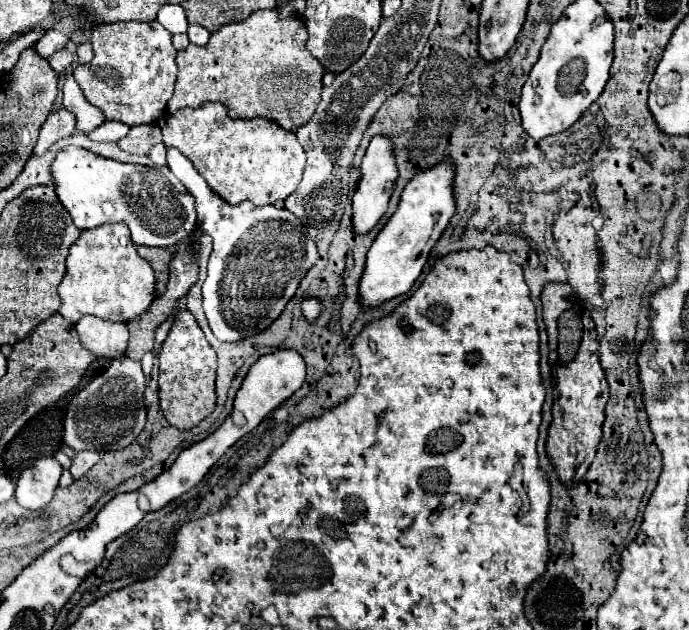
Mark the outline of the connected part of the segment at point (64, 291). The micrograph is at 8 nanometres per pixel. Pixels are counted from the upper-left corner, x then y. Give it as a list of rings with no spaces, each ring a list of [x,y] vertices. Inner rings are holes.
[[[102,224],[84,230],[70,246],[66,258],[66,276],[58,286],[62,306],[58,314],[76,324],[82,316],[92,314],[110,322],[128,322],[140,316],[154,300],[154,270],[138,256],[128,228],[124,224]]]

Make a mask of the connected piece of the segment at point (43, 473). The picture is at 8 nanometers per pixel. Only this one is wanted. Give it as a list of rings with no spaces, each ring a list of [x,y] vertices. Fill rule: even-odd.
[[[40,458],[34,466],[26,468],[16,484],[16,500],[28,510],[44,508],[58,488],[62,466],[54,458]]]

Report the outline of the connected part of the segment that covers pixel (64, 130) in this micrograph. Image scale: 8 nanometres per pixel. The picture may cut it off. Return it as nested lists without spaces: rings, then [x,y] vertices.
[[[66,108],[52,110],[40,128],[40,136],[38,136],[34,154],[44,154],[56,140],[70,136],[74,130],[76,130],[76,118]]]

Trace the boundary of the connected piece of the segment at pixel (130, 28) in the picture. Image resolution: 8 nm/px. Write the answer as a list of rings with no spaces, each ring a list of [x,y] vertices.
[[[156,20],[154,22],[114,22],[104,24],[100,28],[92,30],[92,48],[94,58],[90,64],[78,64],[72,72],[78,86],[82,88],[86,100],[90,104],[96,104],[106,114],[106,120],[118,120],[128,126],[138,124],[152,124],[154,120],[164,116],[164,108],[174,92],[174,80],[178,74],[176,68],[176,48],[172,46],[172,36],[162,28]]]

